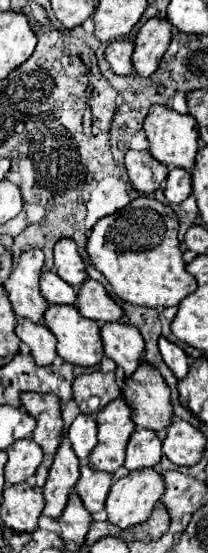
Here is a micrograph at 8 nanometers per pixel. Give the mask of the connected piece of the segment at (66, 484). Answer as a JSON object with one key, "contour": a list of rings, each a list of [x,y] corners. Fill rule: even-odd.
{"contour":[[[67,430],[61,434],[61,444],[57,448],[53,466],[49,468],[47,482],[43,486],[43,496],[45,496],[45,510],[43,514],[49,518],[57,518],[65,504],[67,496],[73,490],[75,482],[79,480],[79,460],[75,452],[71,452],[71,444],[67,440]]]}

